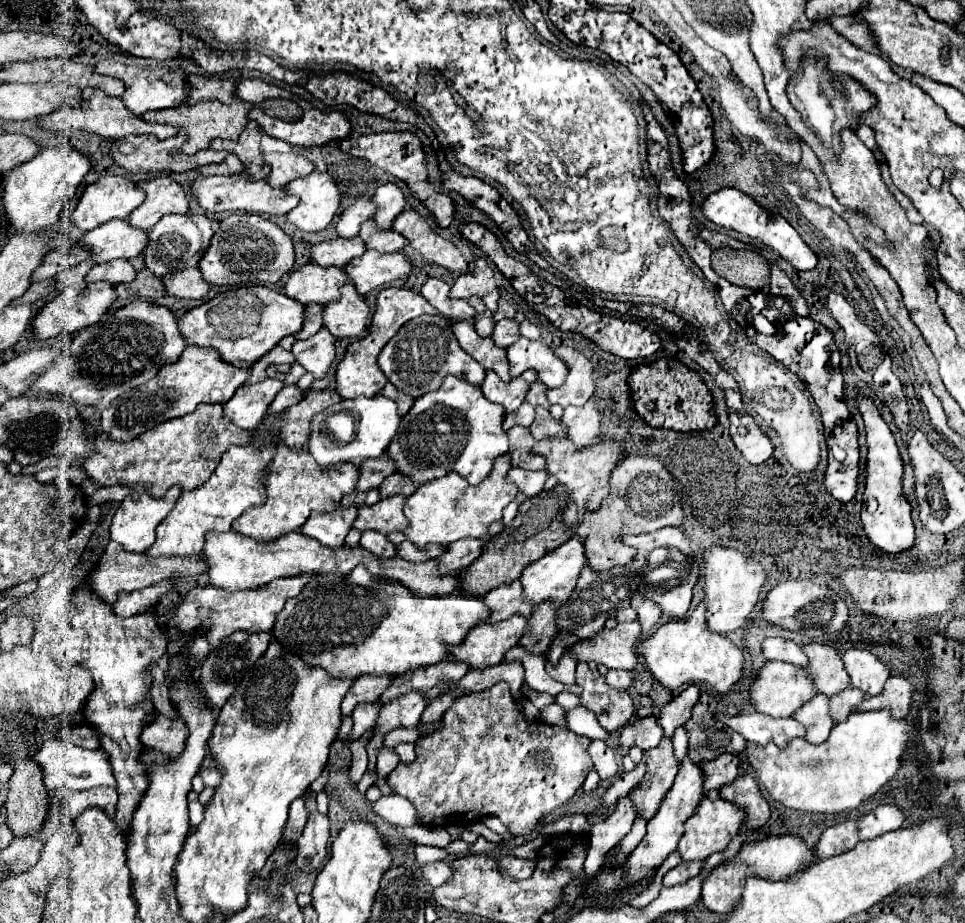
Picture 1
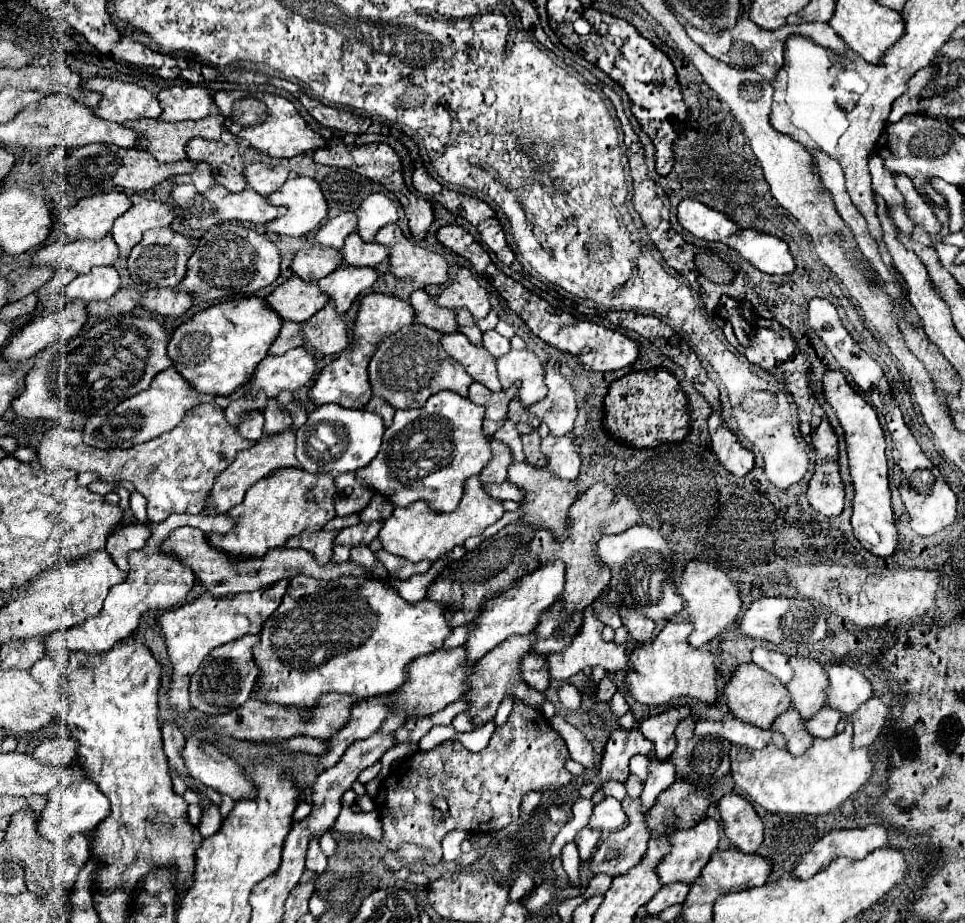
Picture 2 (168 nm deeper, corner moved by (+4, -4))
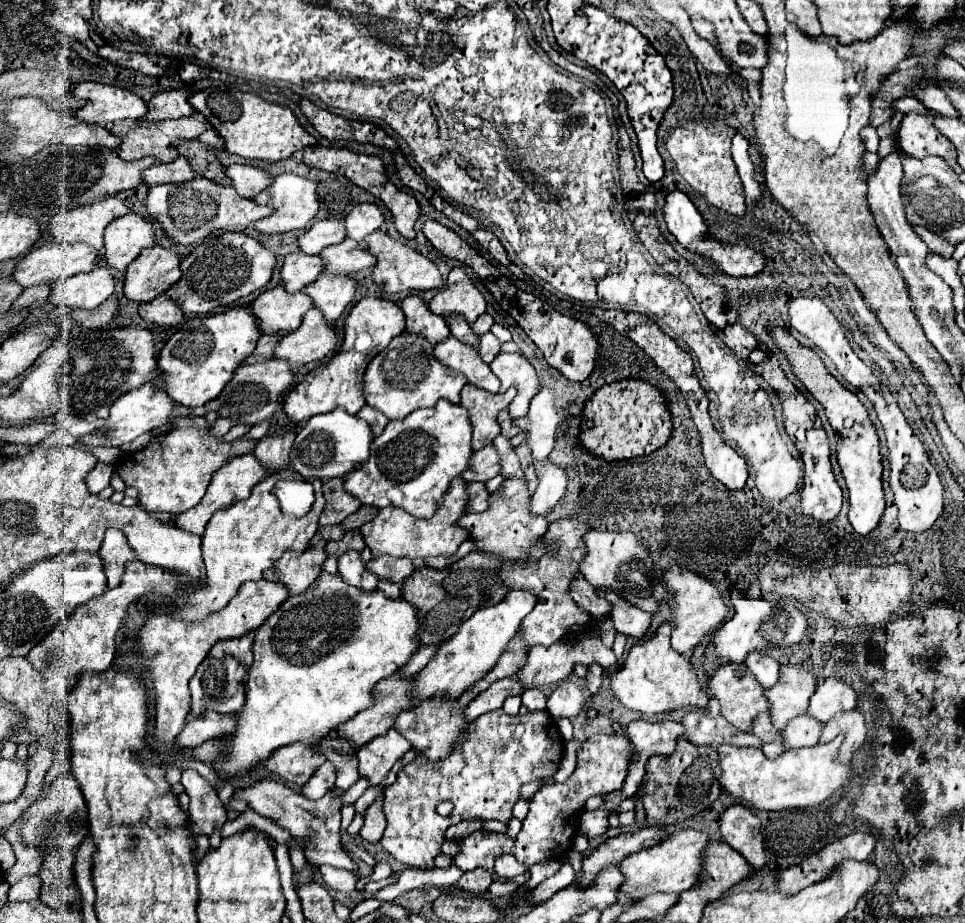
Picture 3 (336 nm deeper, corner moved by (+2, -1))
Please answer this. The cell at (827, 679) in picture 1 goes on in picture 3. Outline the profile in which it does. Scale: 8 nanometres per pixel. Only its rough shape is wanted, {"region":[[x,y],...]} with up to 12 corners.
{"region":[[781,665],[779,681],[765,689],[775,729],[805,713],[817,681]]}

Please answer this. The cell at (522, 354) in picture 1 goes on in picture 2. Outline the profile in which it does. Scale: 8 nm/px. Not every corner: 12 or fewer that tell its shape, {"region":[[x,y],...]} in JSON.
{"region":[[531,350],[497,360],[503,388],[521,380],[523,406],[549,392],[545,368]]}

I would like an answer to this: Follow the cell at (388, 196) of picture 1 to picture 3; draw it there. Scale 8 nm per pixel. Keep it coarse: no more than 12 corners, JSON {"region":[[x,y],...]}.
{"region":[[375,203],[355,205],[345,217],[349,239],[363,237],[383,225]]}

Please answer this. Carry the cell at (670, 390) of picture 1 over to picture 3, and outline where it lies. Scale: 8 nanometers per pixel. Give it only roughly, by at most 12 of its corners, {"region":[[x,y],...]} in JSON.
{"region":[[641,379],[585,403],[579,445],[605,461],[671,435],[663,393]]}

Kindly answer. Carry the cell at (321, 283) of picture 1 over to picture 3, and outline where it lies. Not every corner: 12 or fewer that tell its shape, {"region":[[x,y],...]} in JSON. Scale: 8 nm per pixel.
{"region":[[279,285],[251,305],[263,335],[283,335],[301,325],[313,307],[305,293]]}

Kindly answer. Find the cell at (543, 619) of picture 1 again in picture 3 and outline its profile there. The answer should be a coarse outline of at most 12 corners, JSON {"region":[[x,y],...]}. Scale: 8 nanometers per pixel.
{"region":[[457,699],[401,711],[393,727],[431,763],[469,727]]}

